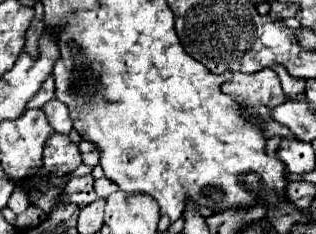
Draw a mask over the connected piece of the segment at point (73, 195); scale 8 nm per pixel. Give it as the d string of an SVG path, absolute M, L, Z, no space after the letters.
M88 174L88 176L82 176L82 178L68 180L68 184L62 190L62 196L58 196L58 204L72 202L72 204L78 204L82 208L82 206L90 204L94 198L96 198L94 178Z

